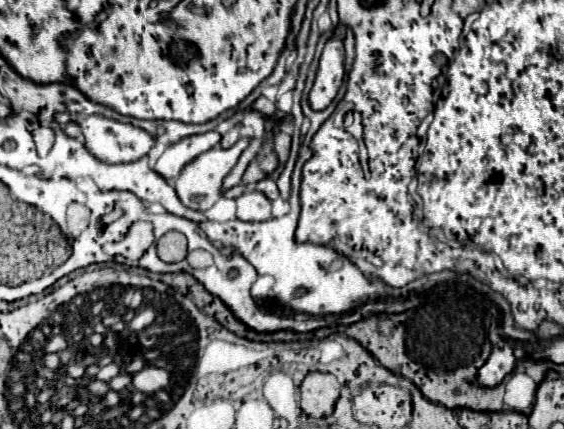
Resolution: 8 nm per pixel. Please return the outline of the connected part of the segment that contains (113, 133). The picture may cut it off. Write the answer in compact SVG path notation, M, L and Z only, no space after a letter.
M99 114L83 122L83 144L101 162L135 162L155 144L153 136L133 124L123 124Z

